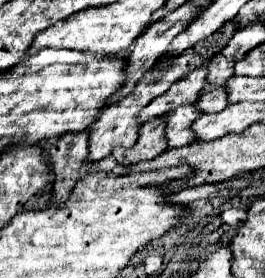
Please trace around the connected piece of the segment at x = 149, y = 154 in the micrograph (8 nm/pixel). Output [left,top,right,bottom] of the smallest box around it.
[112,116,166,166]

